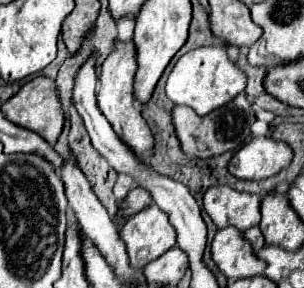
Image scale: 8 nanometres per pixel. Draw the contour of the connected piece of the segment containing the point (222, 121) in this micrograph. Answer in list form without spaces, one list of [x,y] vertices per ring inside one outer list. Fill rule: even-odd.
[[[240,93],[230,103],[226,103],[218,111],[204,115],[204,117],[196,115],[190,107],[176,105],[172,109],[172,123],[176,129],[176,137],[180,141],[180,147],[186,155],[196,157],[196,159],[210,159],[226,151],[234,151],[244,143],[244,139],[250,135],[250,125],[254,123],[254,111],[250,103],[246,101],[246,95]]]

